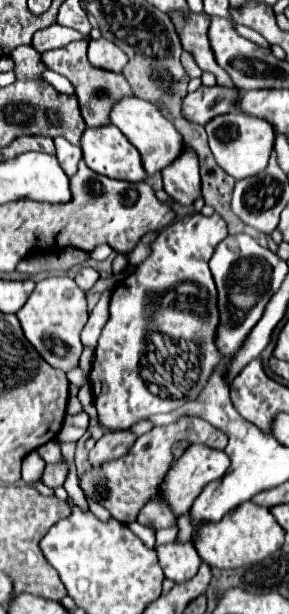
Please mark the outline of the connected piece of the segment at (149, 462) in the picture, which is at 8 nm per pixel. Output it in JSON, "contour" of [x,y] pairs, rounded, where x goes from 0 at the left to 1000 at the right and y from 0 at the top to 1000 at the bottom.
{"contour":[[[633,681],[585,694],[543,694],[522,704],[481,710],[474,720],[460,723],[460,730],[433,743],[363,752],[349,759],[315,759],[301,769],[287,769],[273,775],[273,792],[294,805],[294,811],[336,814],[412,850],[433,850],[433,853],[467,850],[495,821],[509,821],[543,805],[550,788],[599,752],[592,726],[612,720],[716,723],[723,730],[779,733],[785,710],[772,704],[758,704],[751,697],[730,697],[709,684],[689,684],[689,681]]]}

